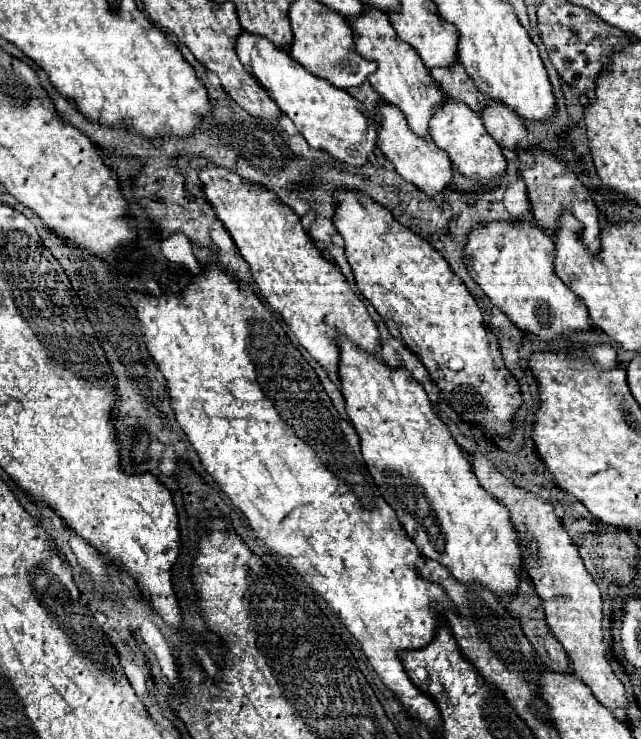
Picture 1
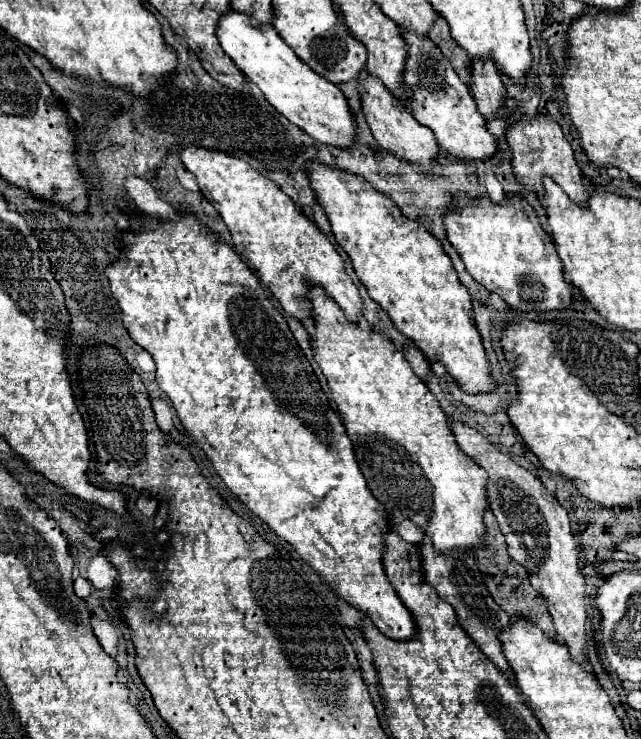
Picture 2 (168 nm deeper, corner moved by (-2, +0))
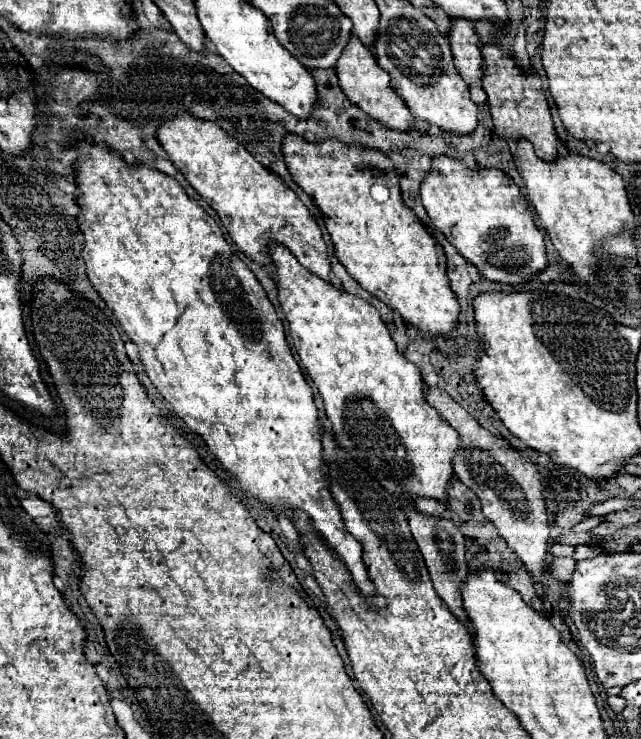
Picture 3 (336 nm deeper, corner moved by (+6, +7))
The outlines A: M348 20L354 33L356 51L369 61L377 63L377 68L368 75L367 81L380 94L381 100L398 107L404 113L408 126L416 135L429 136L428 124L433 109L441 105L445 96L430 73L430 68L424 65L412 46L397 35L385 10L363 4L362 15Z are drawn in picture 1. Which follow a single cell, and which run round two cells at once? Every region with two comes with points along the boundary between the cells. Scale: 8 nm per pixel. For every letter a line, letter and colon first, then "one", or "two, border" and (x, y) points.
A: one

